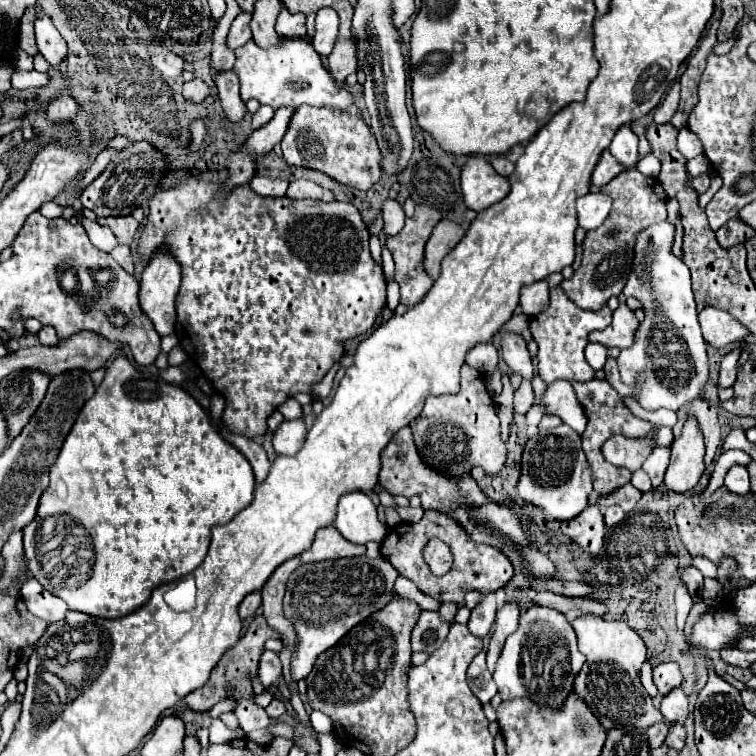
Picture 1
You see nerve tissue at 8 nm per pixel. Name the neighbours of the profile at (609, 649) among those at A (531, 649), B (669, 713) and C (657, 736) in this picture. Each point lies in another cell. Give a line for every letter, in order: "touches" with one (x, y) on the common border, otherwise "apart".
A: touches (579, 651)
B: touches (661, 714)
C: touches (654, 723)

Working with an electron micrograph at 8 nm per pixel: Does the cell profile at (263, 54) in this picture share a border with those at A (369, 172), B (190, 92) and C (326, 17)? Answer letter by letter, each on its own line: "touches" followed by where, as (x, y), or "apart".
A: touches (324, 106)
B: apart
C: touches (314, 47)

